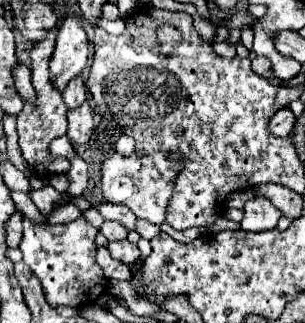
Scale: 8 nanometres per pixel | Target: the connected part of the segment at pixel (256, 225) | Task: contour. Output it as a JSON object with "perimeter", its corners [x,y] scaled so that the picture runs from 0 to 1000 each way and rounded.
{"perimeter":[[[843,607],[803,625],[803,669],[790,681],[790,712],[810,718],[869,718],[895,712],[921,675],[921,656],[889,632],[882,613]]]}

